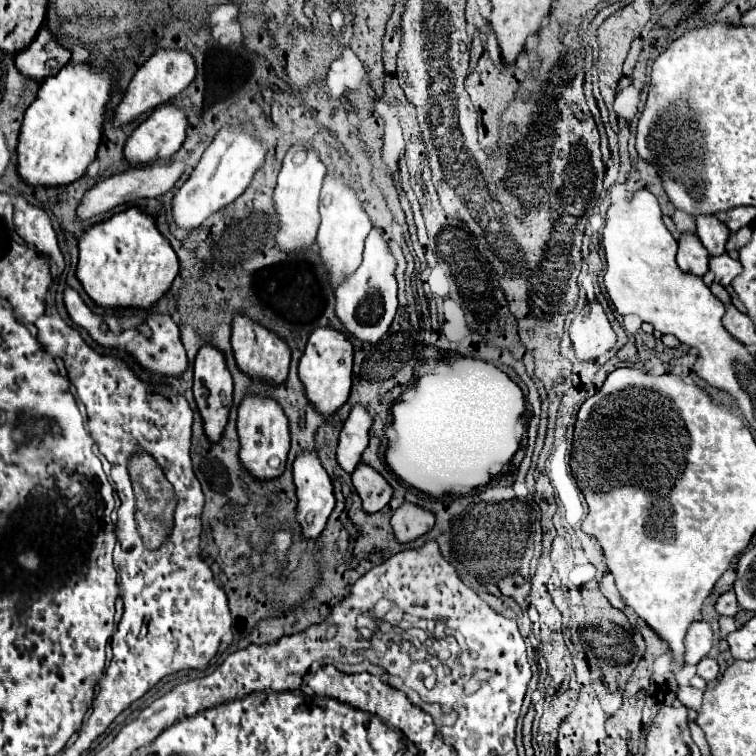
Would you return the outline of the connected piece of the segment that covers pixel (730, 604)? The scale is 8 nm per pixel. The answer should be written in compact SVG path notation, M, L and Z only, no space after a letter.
M726 591L726 593L720 595L720 599L716 601L716 611L718 611L720 615L730 615L730 617L736 615L736 611L738 611L738 603L736 603L736 595L734 595L734 591Z

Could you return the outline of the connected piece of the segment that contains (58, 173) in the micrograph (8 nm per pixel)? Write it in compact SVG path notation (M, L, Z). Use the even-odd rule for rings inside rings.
M68 63L58 75L48 77L38 91L36 101L26 109L18 135L16 161L18 175L30 187L70 185L80 179L96 157L102 137L104 109L110 101L110 87L116 77L112 69ZM102 113L102 119L88 119Z

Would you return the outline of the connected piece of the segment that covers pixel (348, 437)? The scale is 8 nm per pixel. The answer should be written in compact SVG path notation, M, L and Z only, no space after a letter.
M356 405L340 431L336 451L336 461L346 473L352 473L358 467L362 451L368 447L370 425L372 425L370 413L362 405Z

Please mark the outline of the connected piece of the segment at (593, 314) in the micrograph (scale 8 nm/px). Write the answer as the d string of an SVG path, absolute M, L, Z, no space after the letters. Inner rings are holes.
M598 301L586 303L570 325L570 341L580 361L596 361L616 343L616 333Z

